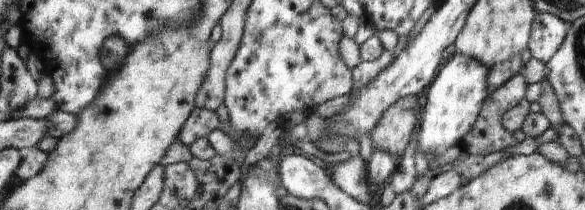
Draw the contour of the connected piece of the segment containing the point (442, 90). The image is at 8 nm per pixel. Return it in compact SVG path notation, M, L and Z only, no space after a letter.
M456 53L450 62L439 68L436 78L426 89L422 98L418 128L416 151L424 156L434 154L437 156L450 147L462 143L462 140L472 130L478 114L480 114L488 94L487 84L488 69L480 62L472 58L464 58L462 54Z

